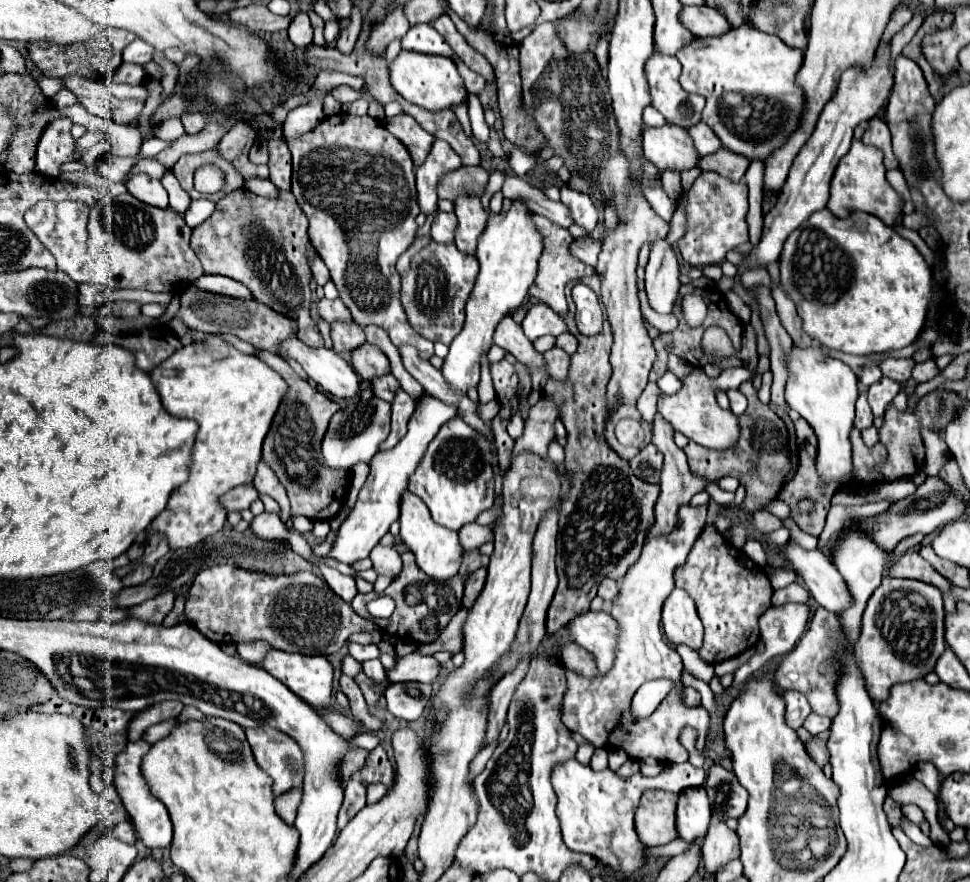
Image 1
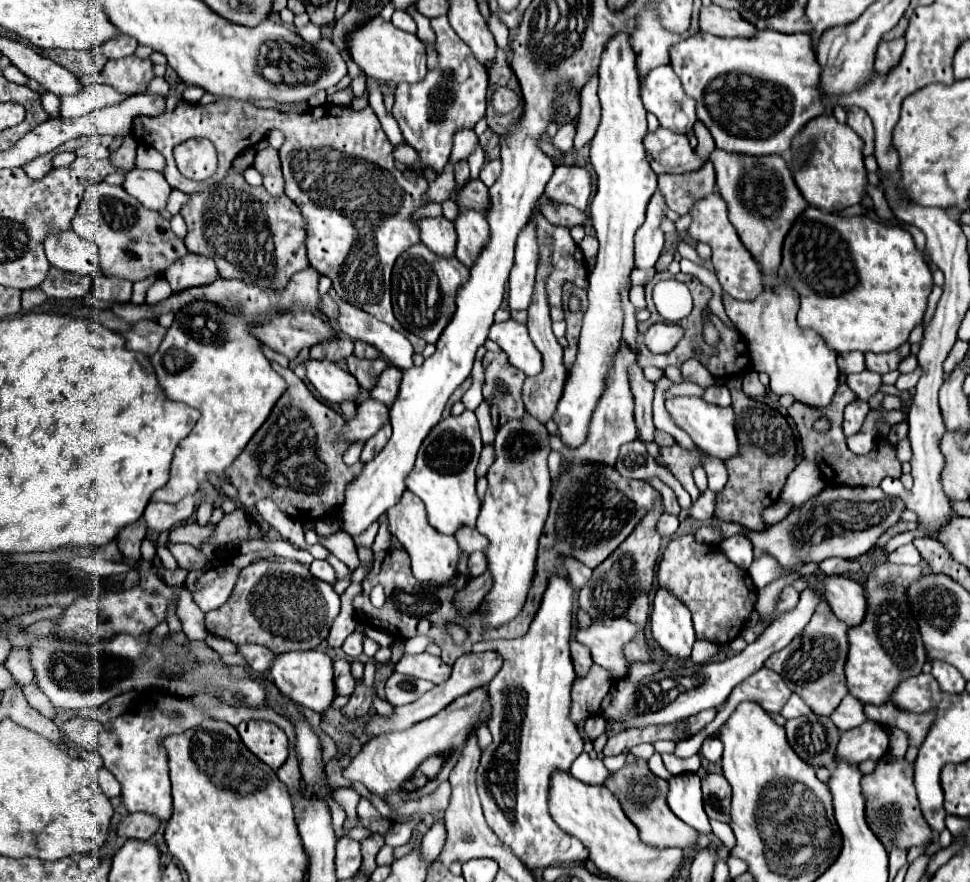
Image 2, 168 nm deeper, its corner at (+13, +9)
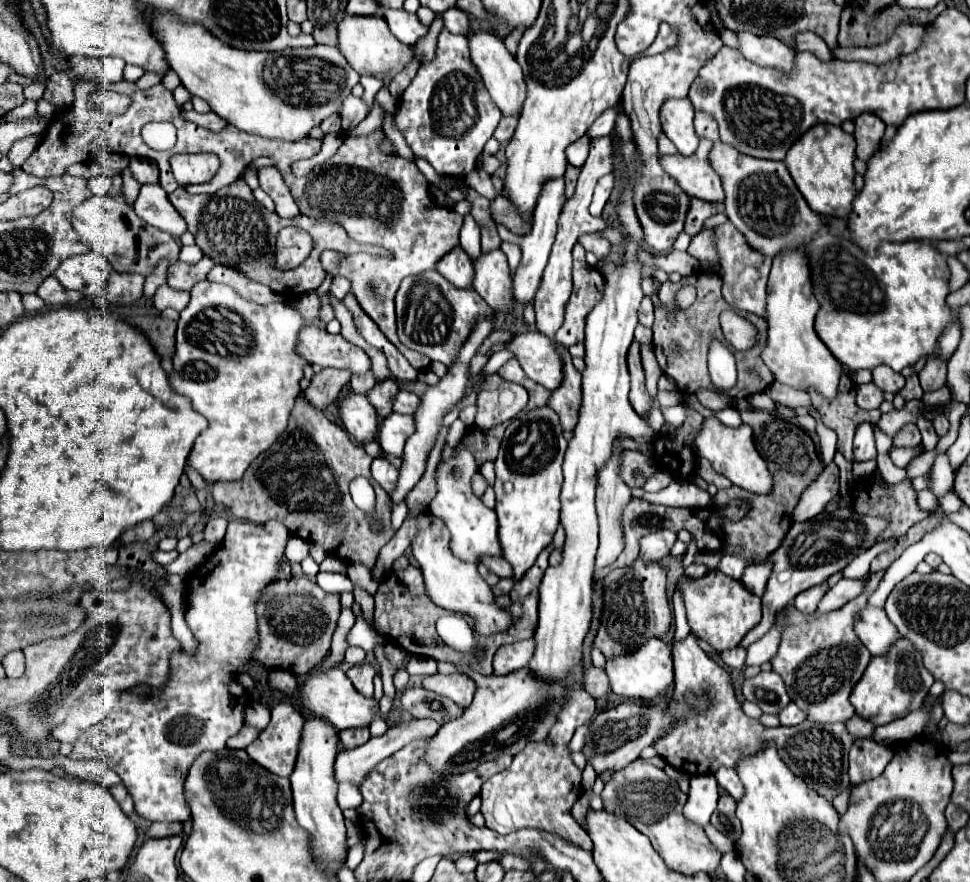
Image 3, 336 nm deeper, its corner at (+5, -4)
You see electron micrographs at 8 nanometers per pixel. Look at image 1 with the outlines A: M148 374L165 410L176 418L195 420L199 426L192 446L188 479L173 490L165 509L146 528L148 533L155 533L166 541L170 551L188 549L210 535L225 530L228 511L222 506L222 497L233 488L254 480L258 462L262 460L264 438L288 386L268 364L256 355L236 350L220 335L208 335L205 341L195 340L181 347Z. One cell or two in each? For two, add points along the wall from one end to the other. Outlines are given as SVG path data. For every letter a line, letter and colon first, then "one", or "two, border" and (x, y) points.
A: one

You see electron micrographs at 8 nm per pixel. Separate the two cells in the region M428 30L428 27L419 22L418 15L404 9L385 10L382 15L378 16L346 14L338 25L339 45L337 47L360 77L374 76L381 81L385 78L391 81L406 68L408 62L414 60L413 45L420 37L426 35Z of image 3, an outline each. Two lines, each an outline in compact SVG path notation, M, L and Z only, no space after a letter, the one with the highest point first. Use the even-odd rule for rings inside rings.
M389 9L382 13L389 30L400 42L413 46L420 37L427 34L429 28L419 22L418 15L404 9Z
M382 15L378 16L350 16L345 18L338 25L337 47L341 54L344 54L346 61L361 76L374 76L383 81L389 78L390 81L395 78L399 72L402 72L408 62L414 60L413 46L400 42L389 30L388 23Z

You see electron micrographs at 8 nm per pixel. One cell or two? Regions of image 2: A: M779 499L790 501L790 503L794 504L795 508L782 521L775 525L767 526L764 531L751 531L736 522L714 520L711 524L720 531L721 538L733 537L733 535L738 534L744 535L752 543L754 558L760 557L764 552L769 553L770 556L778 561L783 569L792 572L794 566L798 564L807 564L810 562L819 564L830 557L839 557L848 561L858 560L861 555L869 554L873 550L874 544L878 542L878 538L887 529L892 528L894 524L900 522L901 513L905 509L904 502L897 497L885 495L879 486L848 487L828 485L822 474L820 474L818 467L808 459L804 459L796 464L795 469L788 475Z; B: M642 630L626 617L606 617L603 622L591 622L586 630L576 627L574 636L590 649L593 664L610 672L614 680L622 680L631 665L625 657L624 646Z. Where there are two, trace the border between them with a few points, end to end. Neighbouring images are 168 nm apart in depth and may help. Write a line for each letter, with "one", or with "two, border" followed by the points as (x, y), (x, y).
A: two, border (827, 485), (811, 497), (795, 507)
B: one

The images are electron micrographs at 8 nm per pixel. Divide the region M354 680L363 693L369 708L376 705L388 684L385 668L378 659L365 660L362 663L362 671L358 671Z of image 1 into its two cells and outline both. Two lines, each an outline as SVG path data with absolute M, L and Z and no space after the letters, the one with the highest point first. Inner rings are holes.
M365 660L365 662L362 663L362 671L370 681L374 682L374 685L387 686L388 681L386 679L385 668L383 668L383 664L380 660Z
M358 671L358 674L355 675L354 680L363 693L363 697L367 701L368 707L373 708L378 702L378 699L384 693L386 686L374 685L374 682L370 681L363 671Z

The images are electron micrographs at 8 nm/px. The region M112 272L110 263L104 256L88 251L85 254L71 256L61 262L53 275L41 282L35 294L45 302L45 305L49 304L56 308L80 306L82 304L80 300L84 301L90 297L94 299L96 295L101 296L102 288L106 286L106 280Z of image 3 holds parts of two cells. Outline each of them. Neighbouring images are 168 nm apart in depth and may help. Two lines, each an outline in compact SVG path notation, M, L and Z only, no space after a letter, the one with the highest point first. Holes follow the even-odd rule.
M88 251L61 262L53 276L69 290L81 292L86 299L94 299L96 295L101 296L102 288L112 272L104 256Z
M50 275L41 282L40 287L35 292L38 297L45 302L45 305L59 307L75 307L82 304L81 301L86 300L86 297L76 290L69 290L61 285L58 279Z

